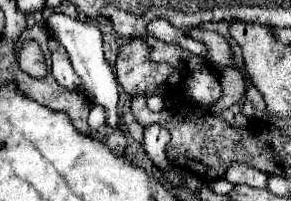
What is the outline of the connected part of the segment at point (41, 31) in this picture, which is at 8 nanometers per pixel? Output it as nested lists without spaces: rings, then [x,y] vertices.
[[[35,25],[35,27],[31,27],[31,29],[25,29],[23,31],[23,39],[41,39],[41,43],[39,45],[43,45],[43,49],[45,49],[45,55],[49,57],[49,45],[47,45],[47,27],[45,25]]]

